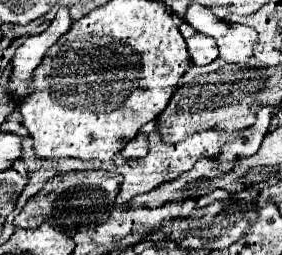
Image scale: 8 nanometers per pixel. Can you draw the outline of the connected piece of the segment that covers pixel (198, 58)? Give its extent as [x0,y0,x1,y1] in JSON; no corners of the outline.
[187,33,219,65]

